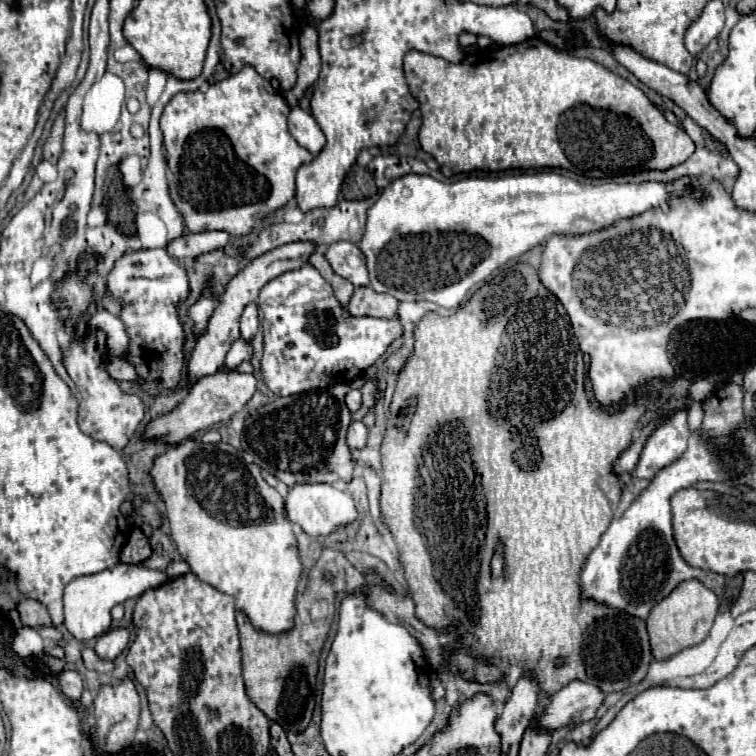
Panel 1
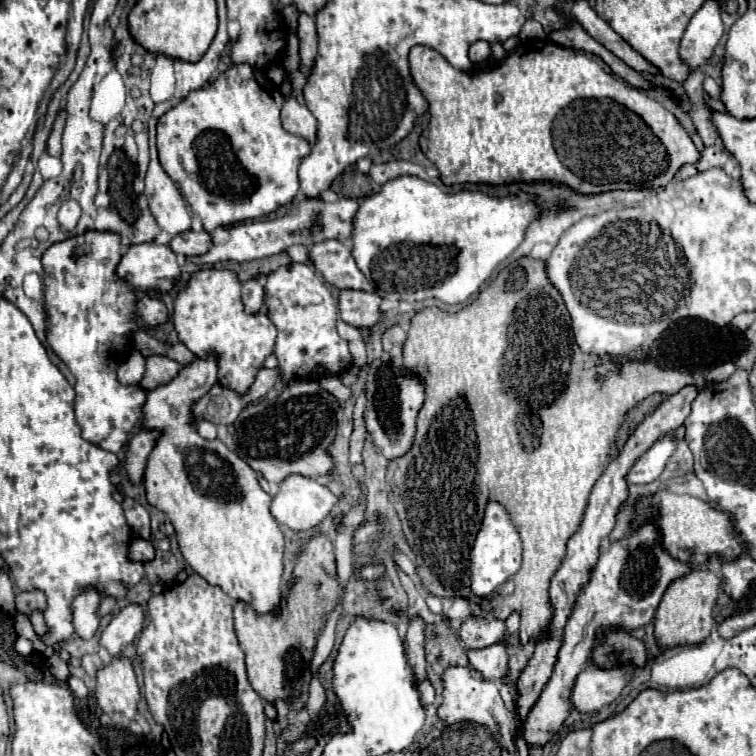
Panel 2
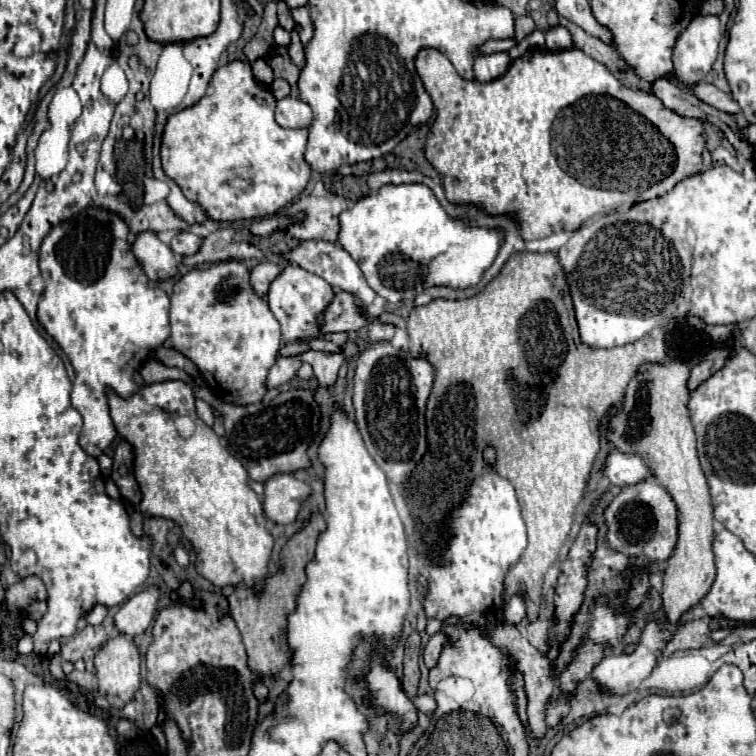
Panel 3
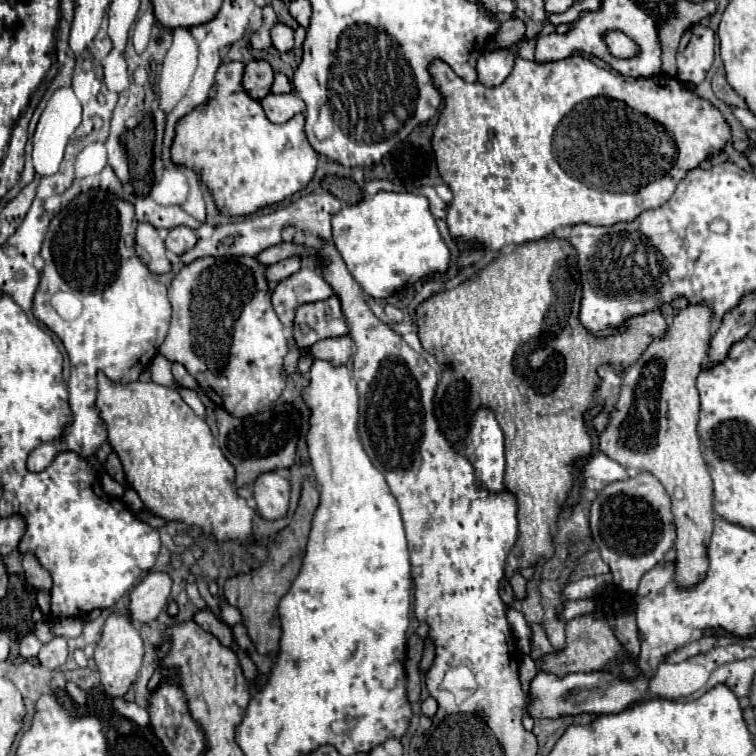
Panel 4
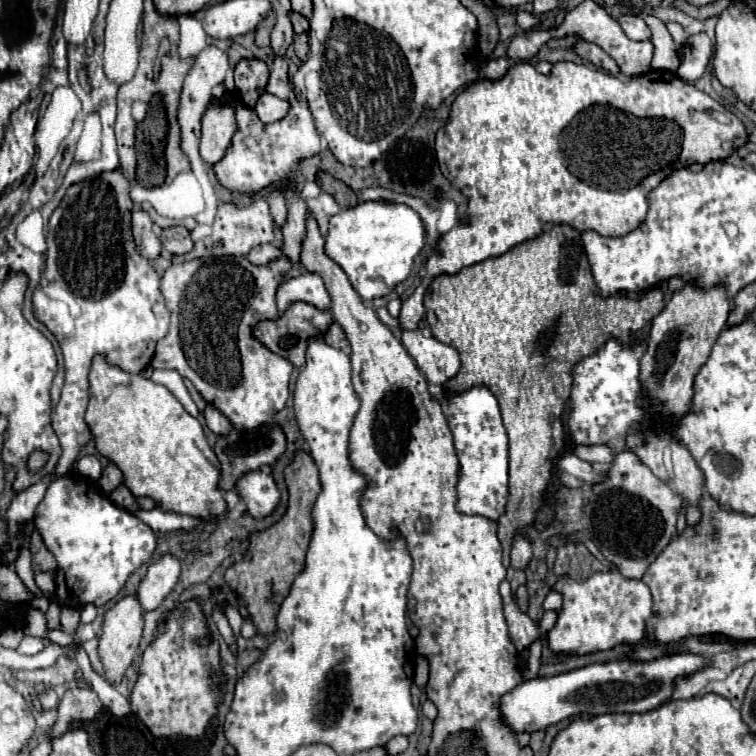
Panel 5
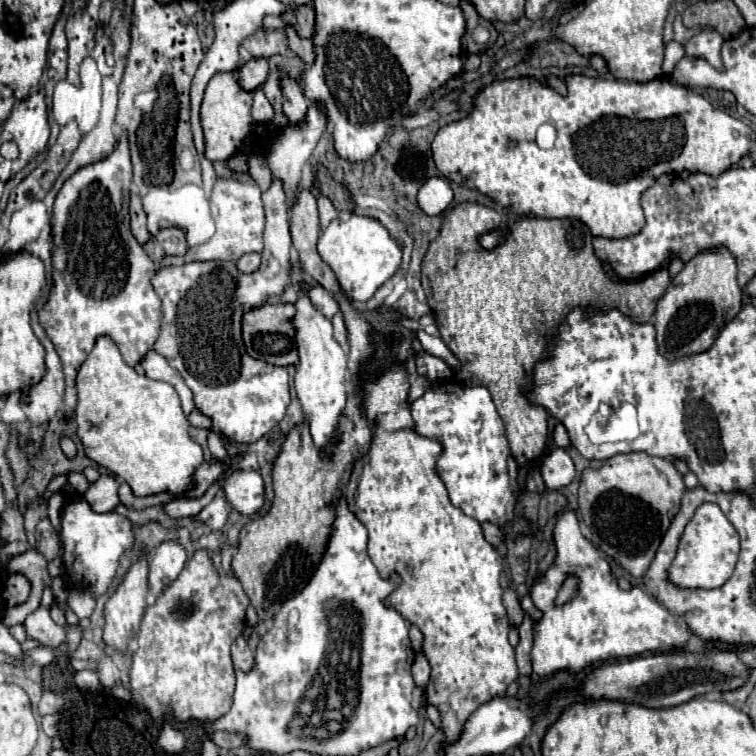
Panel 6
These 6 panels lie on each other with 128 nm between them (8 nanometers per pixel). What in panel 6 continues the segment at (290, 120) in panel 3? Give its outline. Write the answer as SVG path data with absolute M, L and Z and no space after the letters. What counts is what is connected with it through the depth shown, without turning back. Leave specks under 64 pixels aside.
M256 90L256 92L254 92L254 102L252 102L252 118L254 118L254 122L264 124L264 122L268 122L272 116L274 116L272 104L266 100L266 96L264 96L262 90Z

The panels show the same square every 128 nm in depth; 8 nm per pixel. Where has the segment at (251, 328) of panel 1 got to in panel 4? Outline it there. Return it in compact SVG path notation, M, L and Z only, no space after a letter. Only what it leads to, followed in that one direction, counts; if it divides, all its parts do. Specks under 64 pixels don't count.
M290 256L288 260L282 260L280 264L266 268L266 278L268 278L268 282L280 282L280 280L296 274L300 268L302 268L302 258Z

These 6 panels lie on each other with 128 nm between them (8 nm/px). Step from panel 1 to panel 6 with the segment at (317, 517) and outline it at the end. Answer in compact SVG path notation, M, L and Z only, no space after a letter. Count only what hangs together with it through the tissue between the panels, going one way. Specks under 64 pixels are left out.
M232 470L222 480L228 504L240 514L256 514L264 504L264 482L256 470Z

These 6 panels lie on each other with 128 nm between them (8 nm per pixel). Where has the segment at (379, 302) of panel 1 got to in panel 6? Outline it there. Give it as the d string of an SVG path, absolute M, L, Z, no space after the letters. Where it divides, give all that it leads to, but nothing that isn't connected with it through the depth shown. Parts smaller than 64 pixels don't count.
M266 302L246 312L242 318L242 338L244 338L246 352L256 360L264 360L274 366L296 364L298 352L290 350L294 346L294 328L290 324L292 316L294 316L294 304L272 304L272 302Z

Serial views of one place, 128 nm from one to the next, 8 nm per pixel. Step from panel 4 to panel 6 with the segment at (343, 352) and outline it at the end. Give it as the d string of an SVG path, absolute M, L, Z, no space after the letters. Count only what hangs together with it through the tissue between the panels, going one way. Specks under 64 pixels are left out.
M338 312L338 314L332 318L332 324L334 324L334 338L336 338L340 344L346 344L346 342L348 342L348 330L346 330L346 322L344 322L344 314Z

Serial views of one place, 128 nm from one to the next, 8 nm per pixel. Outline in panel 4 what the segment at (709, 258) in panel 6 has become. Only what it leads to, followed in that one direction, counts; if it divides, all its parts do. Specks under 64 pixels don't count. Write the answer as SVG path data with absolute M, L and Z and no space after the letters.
M688 304L684 310L674 314L672 326L664 332L662 338L654 338L650 346L644 350L640 360L636 360L624 376L624 388L620 392L616 412L612 414L612 424L600 434L600 452L618 462L624 468L634 468L638 472L654 474L666 492L672 498L672 512L678 530L676 538L676 580L682 586L696 584L704 572L708 570L708 540L712 536L712 480L708 474L708 466L700 452L700 440L696 434L698 424L698 388L696 378L702 370L702 364L708 358L710 338L712 338L714 312L708 304Z

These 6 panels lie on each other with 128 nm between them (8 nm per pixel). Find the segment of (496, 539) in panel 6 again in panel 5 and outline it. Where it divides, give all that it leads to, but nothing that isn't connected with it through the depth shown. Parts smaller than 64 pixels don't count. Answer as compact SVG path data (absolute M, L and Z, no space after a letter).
M554 224L550 230L514 246L502 256L466 266L456 274L436 276L428 286L424 294L424 308L432 334L442 344L456 348L462 360L460 372L448 384L444 384L444 388L448 392L464 392L472 386L490 388L500 402L504 428L510 438L510 500L506 514L496 520L504 566L510 566L508 556L512 534L516 530L526 534L532 526L532 520L542 502L542 492L552 478L554 460L566 448L560 414L566 408L570 396L572 364L596 352L598 346L602 346L610 336L620 338L624 344L636 344L636 340L650 332L652 318L660 314L662 306L664 298L660 288L650 288L640 298L602 298L584 252L582 234L566 224Z

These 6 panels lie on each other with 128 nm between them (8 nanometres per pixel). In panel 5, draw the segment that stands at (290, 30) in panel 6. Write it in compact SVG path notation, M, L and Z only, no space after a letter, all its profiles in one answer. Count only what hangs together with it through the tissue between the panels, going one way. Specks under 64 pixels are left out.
M296 34L294 36L294 50L296 50L296 56L302 62L308 58L308 36L306 34Z

